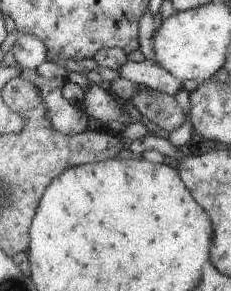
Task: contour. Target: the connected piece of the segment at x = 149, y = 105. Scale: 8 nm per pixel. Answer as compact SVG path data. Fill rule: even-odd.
M146 87L147 92L138 92L131 99L141 113L142 119L157 124L161 130L177 130L185 122L185 111L174 95L160 93Z

